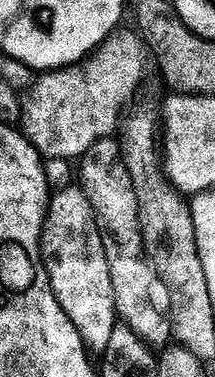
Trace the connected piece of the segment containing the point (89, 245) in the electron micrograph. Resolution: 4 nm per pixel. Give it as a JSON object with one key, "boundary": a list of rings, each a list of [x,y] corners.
{"boundary":[[[70,186],[53,195],[46,211],[46,221],[42,224],[42,262],[52,284],[52,292],[64,308],[68,320],[80,332],[87,350],[95,355],[102,354],[114,342],[114,329],[120,326],[117,312],[116,296],[112,288],[112,272],[110,271],[110,255],[108,242],[100,229],[98,213],[94,211],[94,205],[90,203],[90,197],[85,189]]]}

